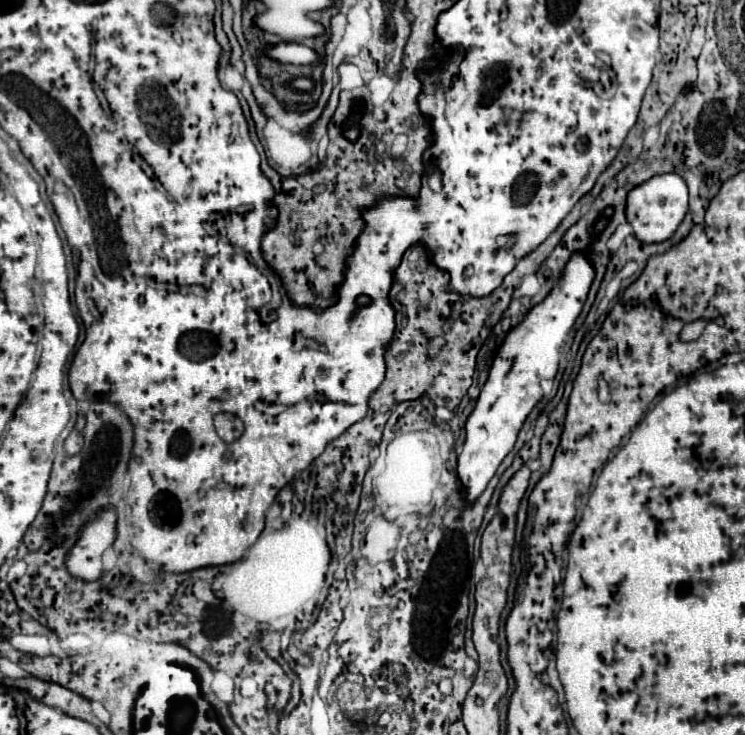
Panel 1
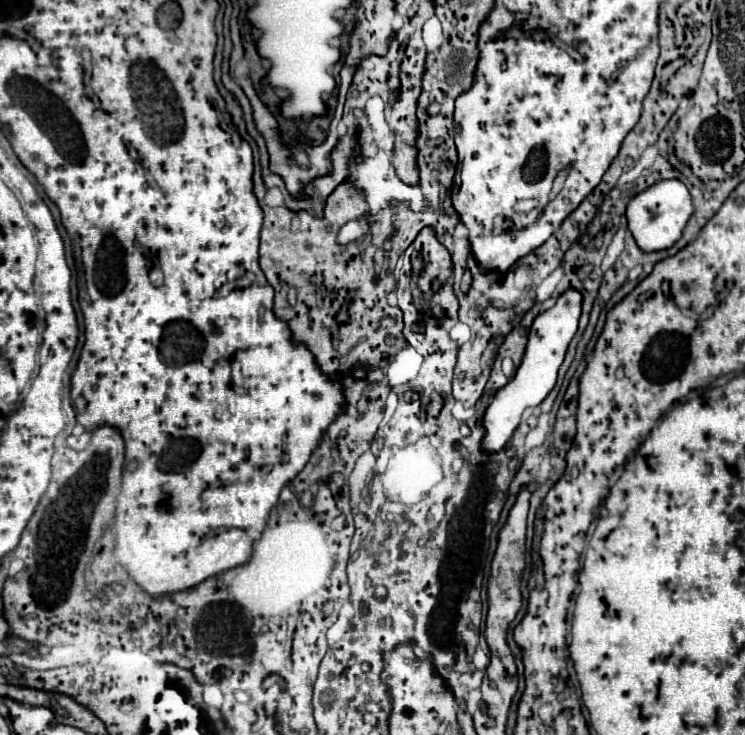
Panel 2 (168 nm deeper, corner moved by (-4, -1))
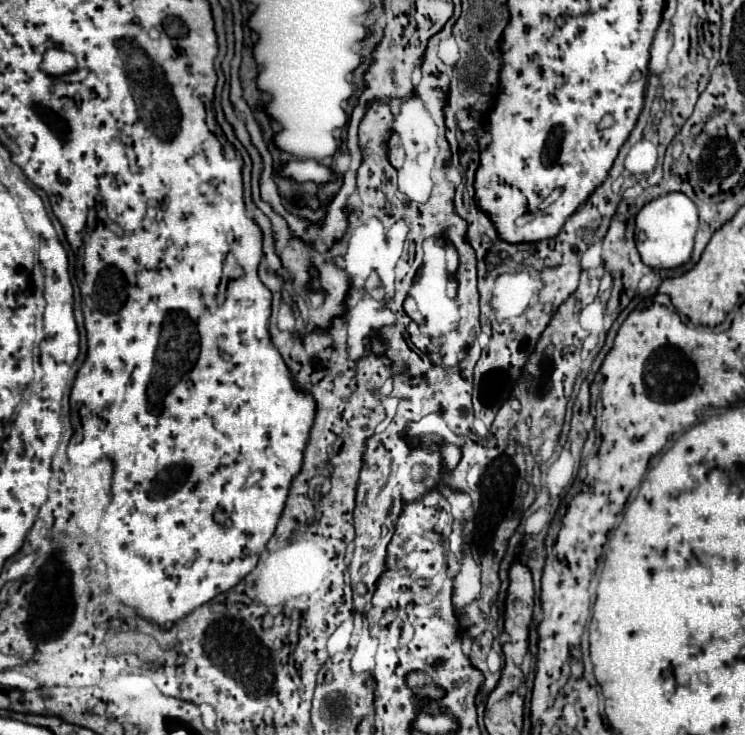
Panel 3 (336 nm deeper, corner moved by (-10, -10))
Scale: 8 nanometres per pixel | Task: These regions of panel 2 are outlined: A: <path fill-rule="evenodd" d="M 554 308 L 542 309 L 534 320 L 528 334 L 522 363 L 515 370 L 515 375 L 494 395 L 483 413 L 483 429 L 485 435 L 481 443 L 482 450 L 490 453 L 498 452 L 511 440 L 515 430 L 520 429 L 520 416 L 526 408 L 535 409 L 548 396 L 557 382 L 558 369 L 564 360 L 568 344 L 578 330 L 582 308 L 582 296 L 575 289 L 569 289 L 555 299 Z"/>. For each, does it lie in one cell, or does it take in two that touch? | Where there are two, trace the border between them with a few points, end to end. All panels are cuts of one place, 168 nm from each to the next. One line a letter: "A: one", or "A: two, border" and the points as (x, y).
A: one

